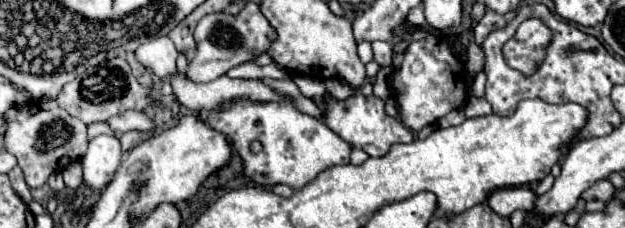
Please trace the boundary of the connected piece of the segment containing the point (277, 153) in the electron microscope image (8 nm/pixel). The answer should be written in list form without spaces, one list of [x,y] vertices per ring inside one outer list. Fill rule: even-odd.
[[[250,98],[228,100],[218,108],[208,110],[206,124],[232,140],[242,158],[244,176],[260,186],[288,184],[294,190],[300,190],[314,180],[318,172],[336,164],[350,164],[352,144],[342,140],[322,120],[296,110],[290,102],[254,102]],[[252,140],[262,142],[260,154],[250,152]]]

